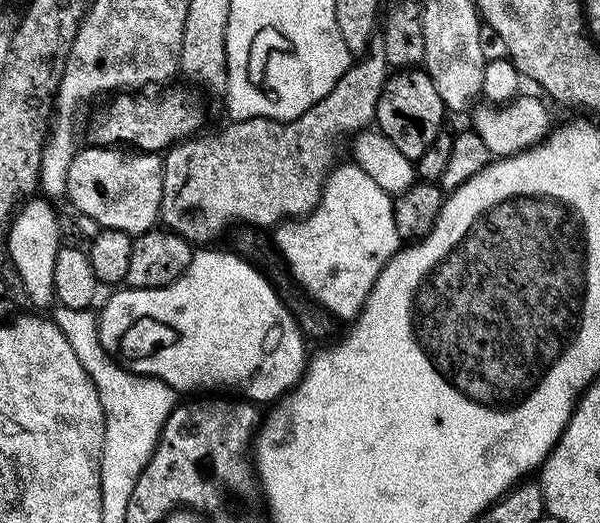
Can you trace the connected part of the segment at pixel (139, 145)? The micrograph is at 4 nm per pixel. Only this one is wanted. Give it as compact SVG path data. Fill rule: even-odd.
M174 90L158 97L155 102L136 102L135 95L115 95L108 108L102 111L88 128L88 138L93 145L112 146L118 141L132 144L143 153L159 153L183 138L195 135L200 129L200 114L191 98Z

